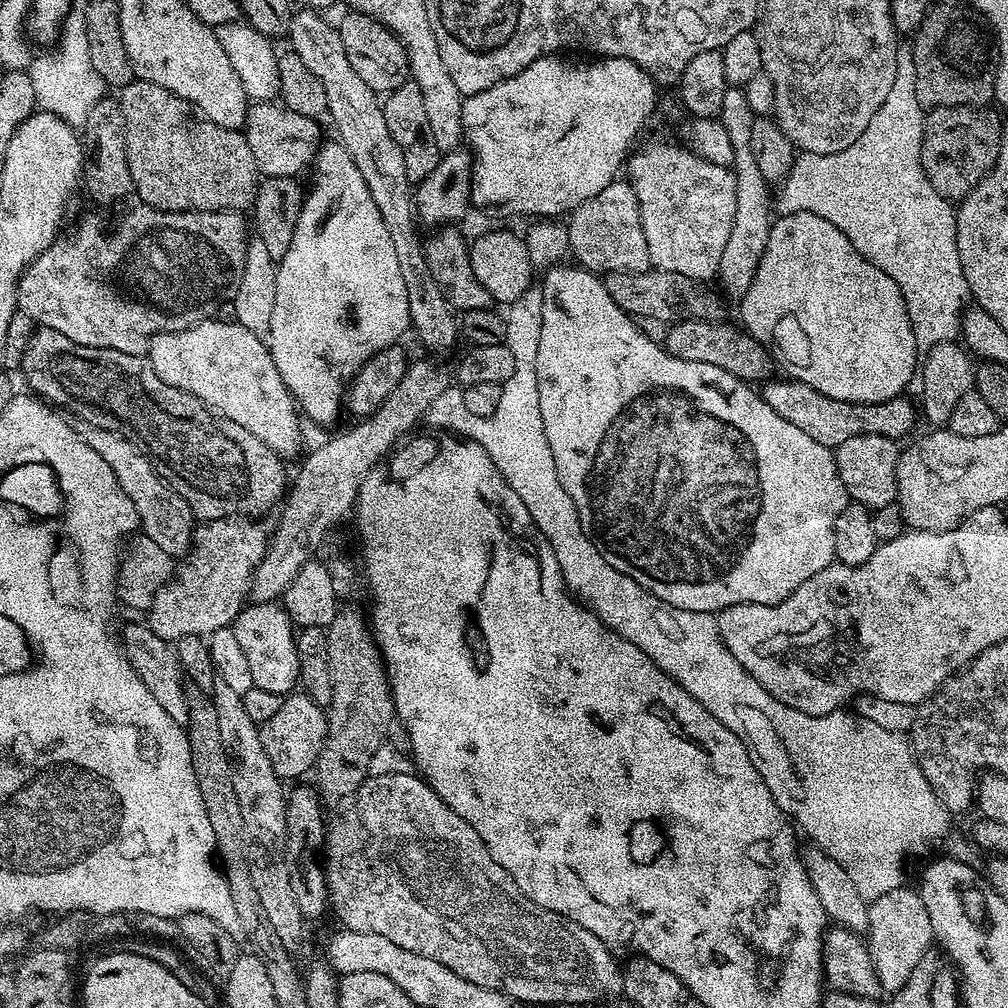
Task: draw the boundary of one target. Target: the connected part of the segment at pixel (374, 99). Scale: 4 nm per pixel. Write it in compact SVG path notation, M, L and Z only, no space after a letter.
M310 8L293 11L287 43L292 43L289 44L291 51L296 52L302 63L318 77L318 82L322 82L322 90L326 90L327 119L332 119L340 135L337 136L339 143L350 154L354 166L362 170L370 198L374 198L374 206L378 206L378 214L382 214L382 222L386 222L386 234L390 234L398 258L398 271L402 273L402 282L406 282L411 331L416 331L417 338L430 351L448 352L456 340L458 344L458 316L430 270L421 237L416 237L418 220L414 215L414 192L406 174L406 158L386 126L381 97L370 90L370 86L358 78L354 66L350 66L339 27L320 16L323 15L319 11Z

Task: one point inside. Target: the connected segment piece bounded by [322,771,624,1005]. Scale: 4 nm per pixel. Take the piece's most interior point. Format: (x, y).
(399, 862)

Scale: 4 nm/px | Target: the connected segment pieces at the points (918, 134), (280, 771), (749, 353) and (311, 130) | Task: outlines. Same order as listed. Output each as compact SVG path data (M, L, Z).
M904 42L896 50L896 73L894 74L894 84L890 86L890 94L886 94L886 100L882 102L882 106L878 106L874 118L870 118L870 126L866 126L866 130L862 130L862 134L858 134L858 142L850 142L850 146L846 146L846 150L838 150L838 154L800 152L795 162L792 163L792 169L786 174L786 178L779 181L780 193L777 191L774 196L774 208L779 215L809 212L810 214L818 214L818 218L826 218L826 222L834 222L834 226L838 226L838 230L842 230L842 234L846 234L846 238L850 238L850 242L854 246L854 250L858 250L858 254L862 254L871 264L878 266L878 270L882 270L886 274L890 274L890 278L894 278L894 282L906 302L906 314L910 314L910 326L914 330L914 342L921 353L929 352L931 348L939 344L955 341L961 335L960 322L970 300L966 274L962 270L962 262L958 258L956 208L946 198L942 198L942 194L938 194L938 190L934 190L934 186L930 186L920 161L925 115L925 109L916 93L916 71L914 70L912 45Z
M289 694L284 697L282 706L278 706L277 712L275 712L275 714L272 715L272 717L270 717L270 722L266 722L265 724L259 725L259 729L260 729L262 747L265 750L266 754L269 755L270 762L273 763L274 774L279 776L280 780L284 782L289 782L289 780L293 779L292 781L295 781L297 778L300 778L300 777L295 778L295 776L300 776L303 774L303 772L311 773L313 769L315 769L316 759L318 758L318 754L322 750L325 738L327 738L328 736L328 718L325 709L321 707L321 705L315 704L313 700L310 699L309 696L305 696L303 694Z
M681 320L673 323L672 328L662 339L662 347L674 358L686 358L686 362L706 362L734 374L734 378L745 382L767 382L777 375L778 365L772 353L759 344L743 327L720 324L710 320Z
M279 102L249 103L248 113L244 119L243 134L254 154L261 177L290 176L299 177L304 167L315 161L316 153L322 147L320 128L315 119L306 114L294 114L294 110L284 107Z

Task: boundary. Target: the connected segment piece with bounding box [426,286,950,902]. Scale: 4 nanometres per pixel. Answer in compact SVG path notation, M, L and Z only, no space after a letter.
M529 287L522 294L522 298L518 298L514 303L507 305L503 317L506 322L504 343L507 344L510 354L514 354L516 369L514 374L510 374L510 378L502 385L502 399L498 401L498 410L494 410L494 414L490 414L486 418L477 418L474 414L470 414L470 410L466 410L463 391L456 386L446 386L442 390L442 394L438 394L438 398L434 398L434 402L430 402L430 408L426 415L426 424L428 422L429 426L432 427L429 429L451 432L464 437L466 440L478 442L478 446L482 446L482 450L486 450L486 454L490 454L494 466L498 466L498 470L502 474L502 478L506 478L510 490L514 490L514 494L518 494L518 498L522 498L526 510L530 510L530 518L534 518L538 530L542 530L542 534L550 542L550 546L558 558L558 566L564 575L564 587L568 589L569 593L585 608L590 609L602 623L610 626L613 632L617 632L619 636L626 638L626 642L634 642L634 646L638 646L638 650L642 650L642 654L649 656L671 680L678 682L678 686L682 686L698 702L702 702L702 706L706 706L706 710L710 710L710 714L714 714L714 718L718 718L718 722L722 722L722 726L726 726L730 730L734 730L734 734L738 734L738 738L746 746L758 774L762 774L770 794L776 799L785 816L791 818L797 825L800 823L804 827L805 834L812 839L809 841L815 847L823 850L830 858L834 858L834 862L838 862L838 866L842 866L842 870L846 870L846 874L850 874L855 888L858 889L858 894L862 894L864 900L869 902L877 900L882 898L882 894L890 894L890 890L901 887L905 883L904 863L907 862L908 856L914 855L915 852L924 852L935 840L942 839L948 832L948 819L950 819L948 808L942 806L938 794L934 794L930 782L926 782L926 774L922 774L922 770L912 753L909 737L905 733L903 736L900 732L891 732L886 725L879 724L878 721L871 720L868 716L855 716L854 713L848 712L849 710L831 712L825 716L811 716L810 714L802 714L802 710L794 710L790 706L778 702L778 698L774 698L774 694L770 694L761 684L754 682L754 678L741 666L738 658L734 658L734 654L730 654L730 650L726 650L726 646L720 637L716 616L713 613L678 610L678 606L670 606L666 602L662 602L662 598L650 594L650 590L638 586L638 582L634 582L634 578L622 574L622 570L614 570L614 566L610 566L610 562L606 562L604 555L597 550L592 537L580 525L580 515L574 506L574 498L570 498L570 494L566 494L566 490L558 478L558 470L554 466L554 454L550 454L550 442L546 442L546 430L542 426L542 410L538 406L538 378L536 377L536 355L538 355L540 335L542 334L542 294L539 287Z

